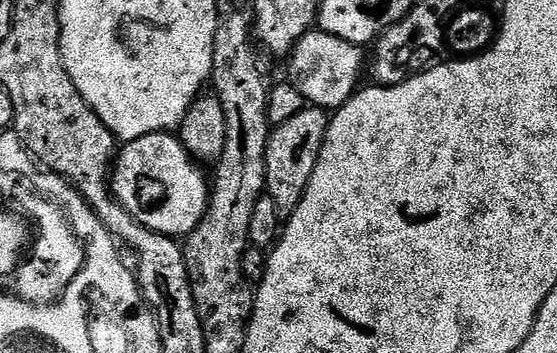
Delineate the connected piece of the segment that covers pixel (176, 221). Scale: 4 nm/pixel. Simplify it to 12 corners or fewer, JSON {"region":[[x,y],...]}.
{"region":[[176,135],[128,141],[117,203],[160,236],[199,226],[211,184]]}

